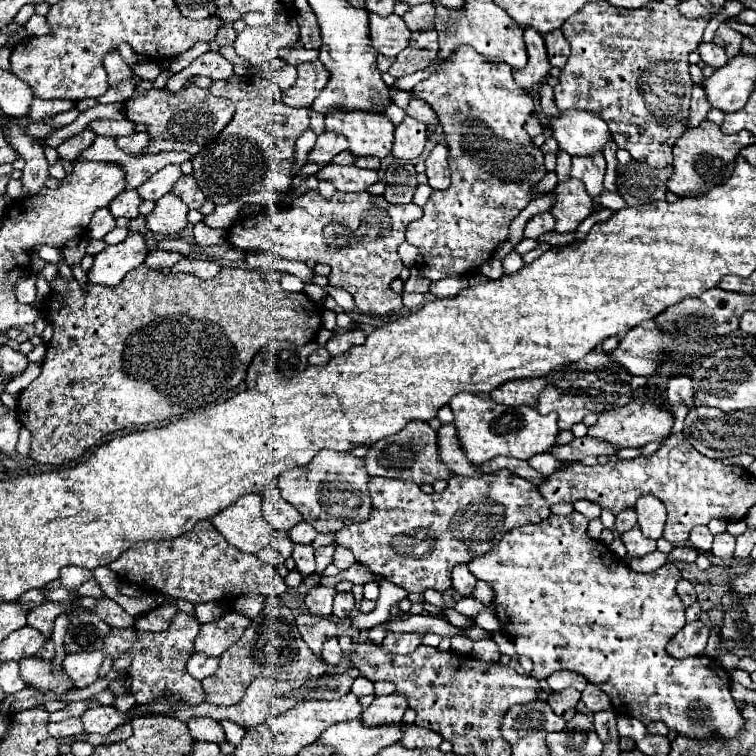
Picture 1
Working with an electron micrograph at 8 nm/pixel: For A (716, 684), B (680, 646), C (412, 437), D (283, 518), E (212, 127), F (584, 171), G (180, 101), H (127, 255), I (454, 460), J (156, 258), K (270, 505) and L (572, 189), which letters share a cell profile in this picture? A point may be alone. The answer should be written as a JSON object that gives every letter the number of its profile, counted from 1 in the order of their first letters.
{"A":1,"B":2,"C":3,"D":4,"E":5,"F":6,"G":5,"H":7,"I":8,"J":9,"K":4,"L":10}

